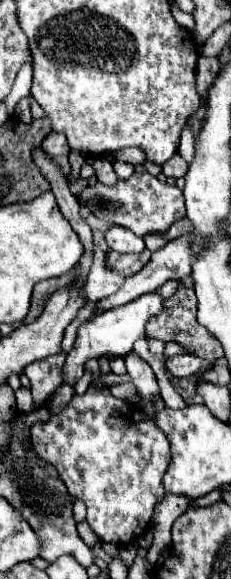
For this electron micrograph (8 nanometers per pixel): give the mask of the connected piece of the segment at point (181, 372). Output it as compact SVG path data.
M187 354L187 356L175 356L167 360L167 370L171 376L183 378L193 376L197 372L207 370L209 366L213 366L213 362L197 358L197 356Z

